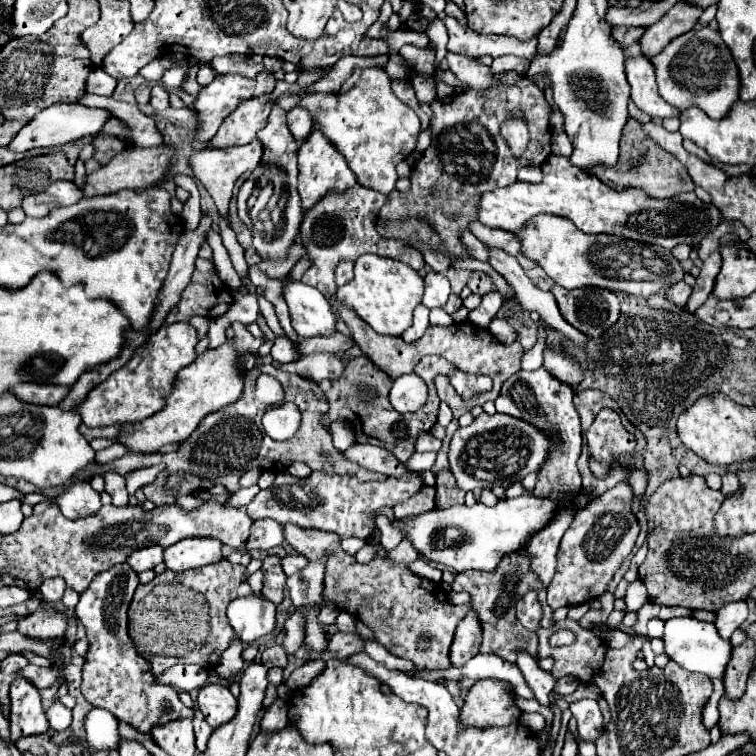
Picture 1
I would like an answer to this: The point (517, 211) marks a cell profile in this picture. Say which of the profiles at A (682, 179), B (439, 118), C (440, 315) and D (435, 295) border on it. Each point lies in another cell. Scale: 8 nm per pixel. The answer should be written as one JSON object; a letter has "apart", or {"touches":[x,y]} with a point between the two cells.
{"A":{"touches":[636,187]},"B":{"touches":[491,190]},"C":"apart","D":"apart"}

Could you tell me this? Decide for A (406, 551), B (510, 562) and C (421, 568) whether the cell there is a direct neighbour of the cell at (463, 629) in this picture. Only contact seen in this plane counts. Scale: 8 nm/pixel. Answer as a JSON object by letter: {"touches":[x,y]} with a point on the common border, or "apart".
{"A":{"touches":[453,638]},"B":{"touches":[480,625]},"C":"apart"}

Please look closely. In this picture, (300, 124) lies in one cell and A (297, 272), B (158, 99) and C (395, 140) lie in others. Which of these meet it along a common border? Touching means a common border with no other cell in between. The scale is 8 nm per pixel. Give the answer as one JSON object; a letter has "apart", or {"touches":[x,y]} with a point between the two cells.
{"A":"apart","B":"apart","C":{"touches":[307,109]}}

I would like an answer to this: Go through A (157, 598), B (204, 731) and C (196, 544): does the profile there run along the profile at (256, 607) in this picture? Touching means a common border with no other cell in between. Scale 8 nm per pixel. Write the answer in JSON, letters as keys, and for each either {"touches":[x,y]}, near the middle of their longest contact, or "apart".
{"A":{"touches":[229,621]},"B":"apart","C":"apart"}

